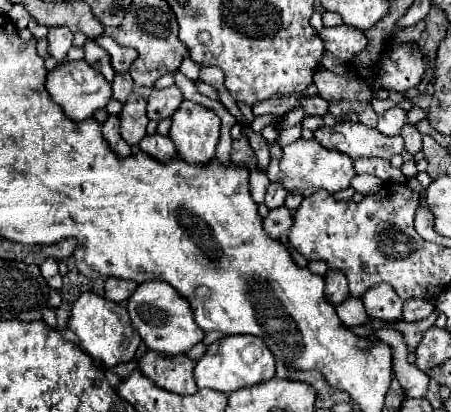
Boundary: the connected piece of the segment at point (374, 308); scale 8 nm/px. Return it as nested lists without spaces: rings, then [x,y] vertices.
[[[378,284],[370,288],[362,302],[372,320],[398,320],[402,318],[402,300],[388,284]]]

